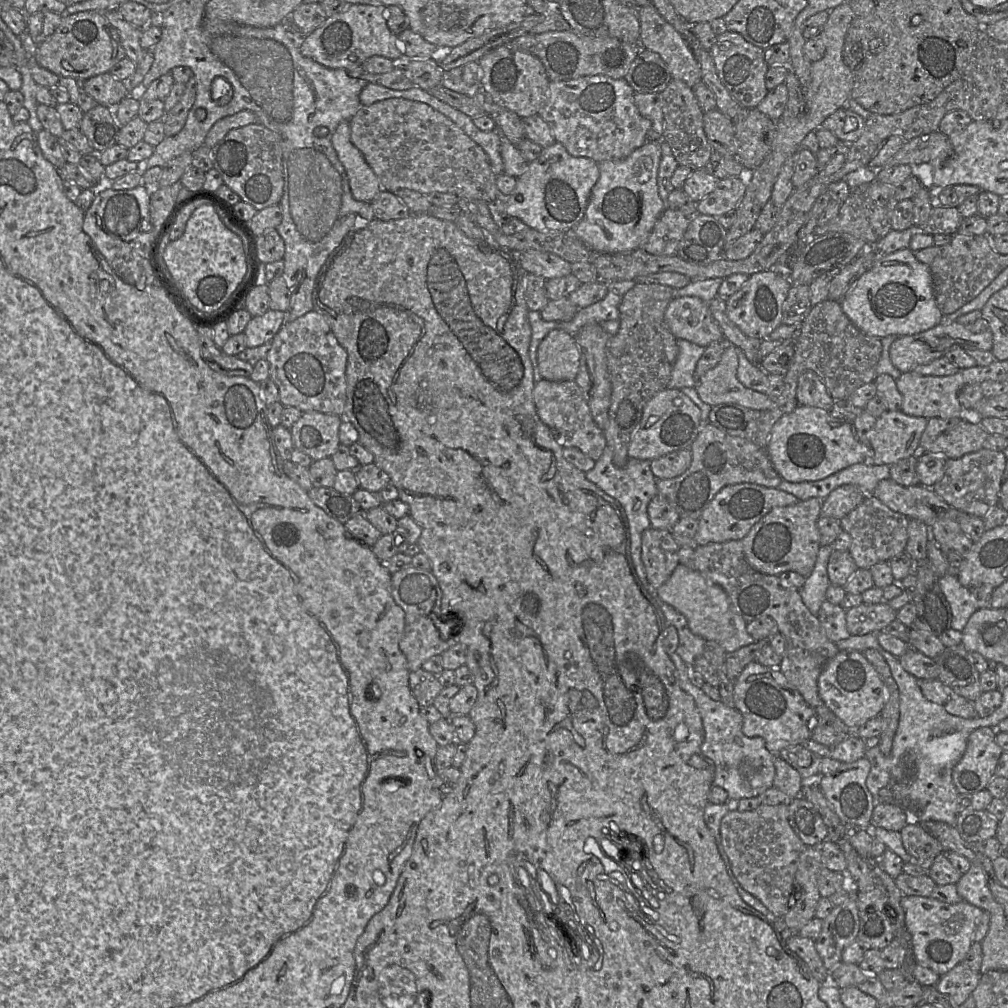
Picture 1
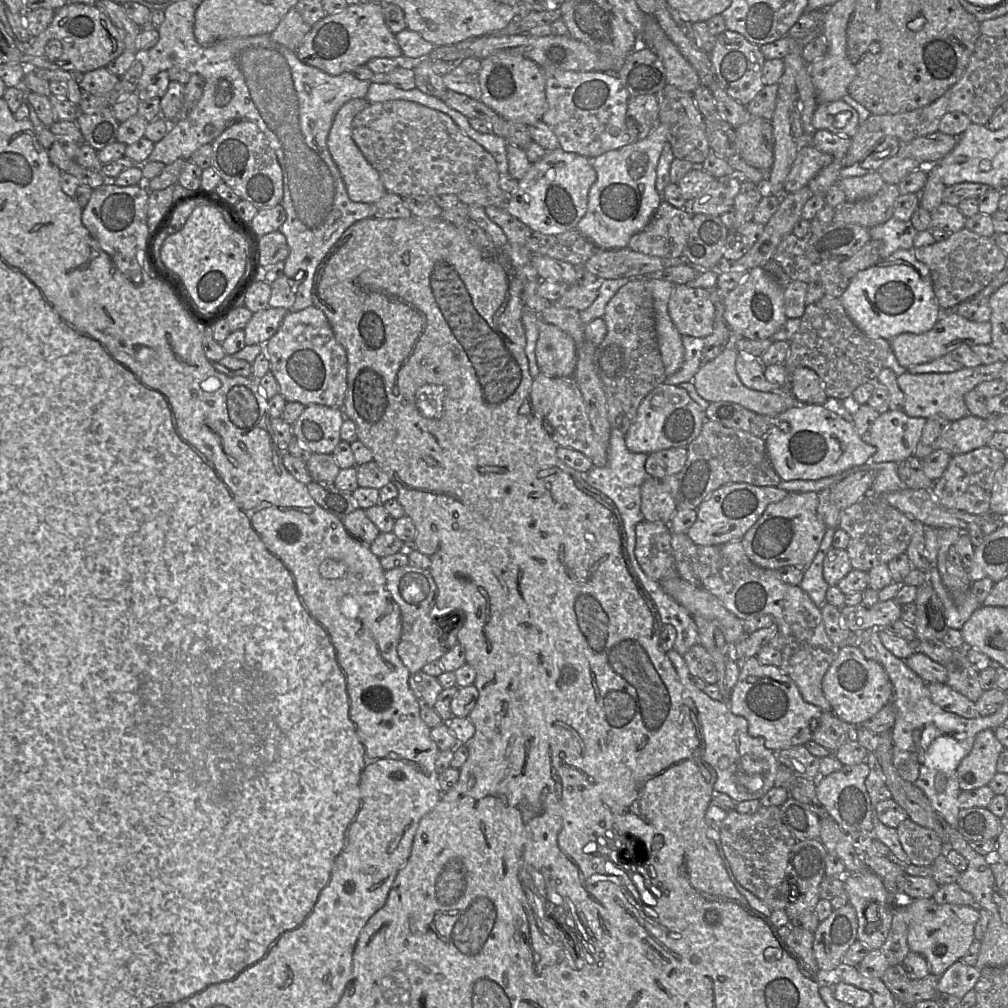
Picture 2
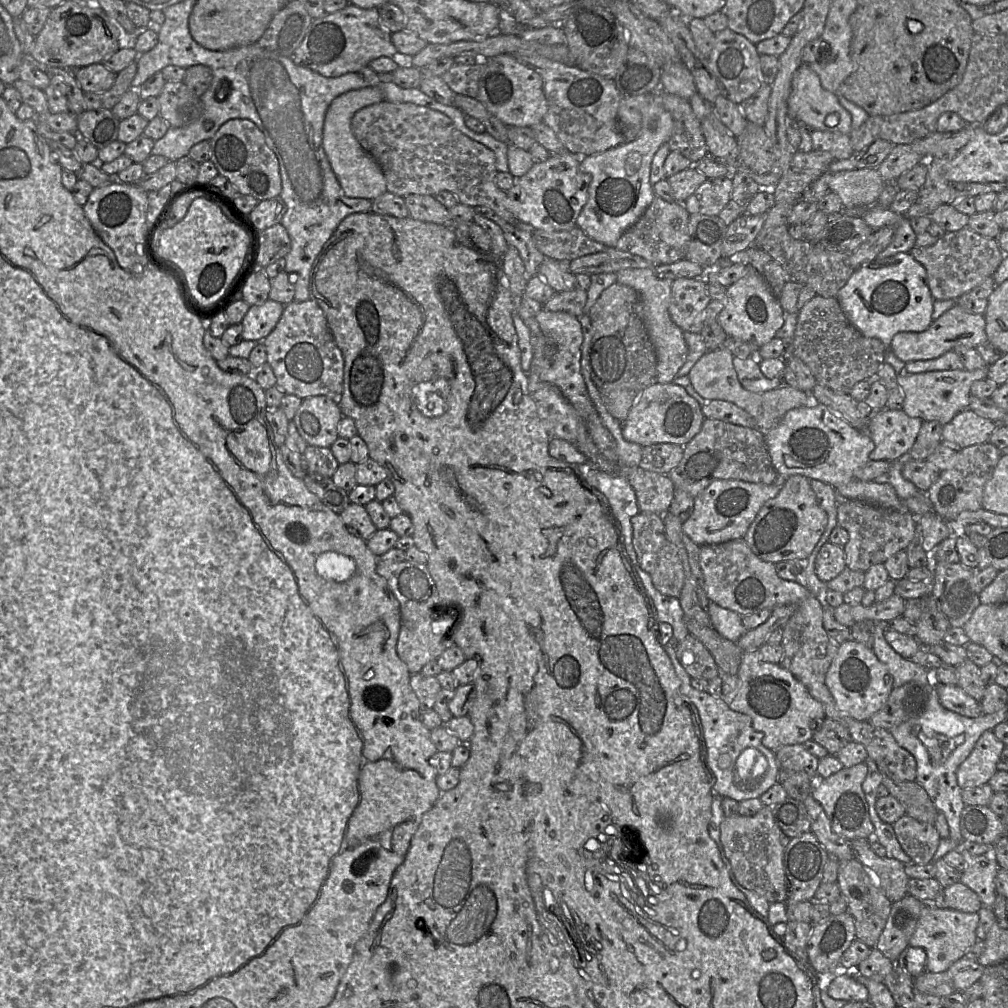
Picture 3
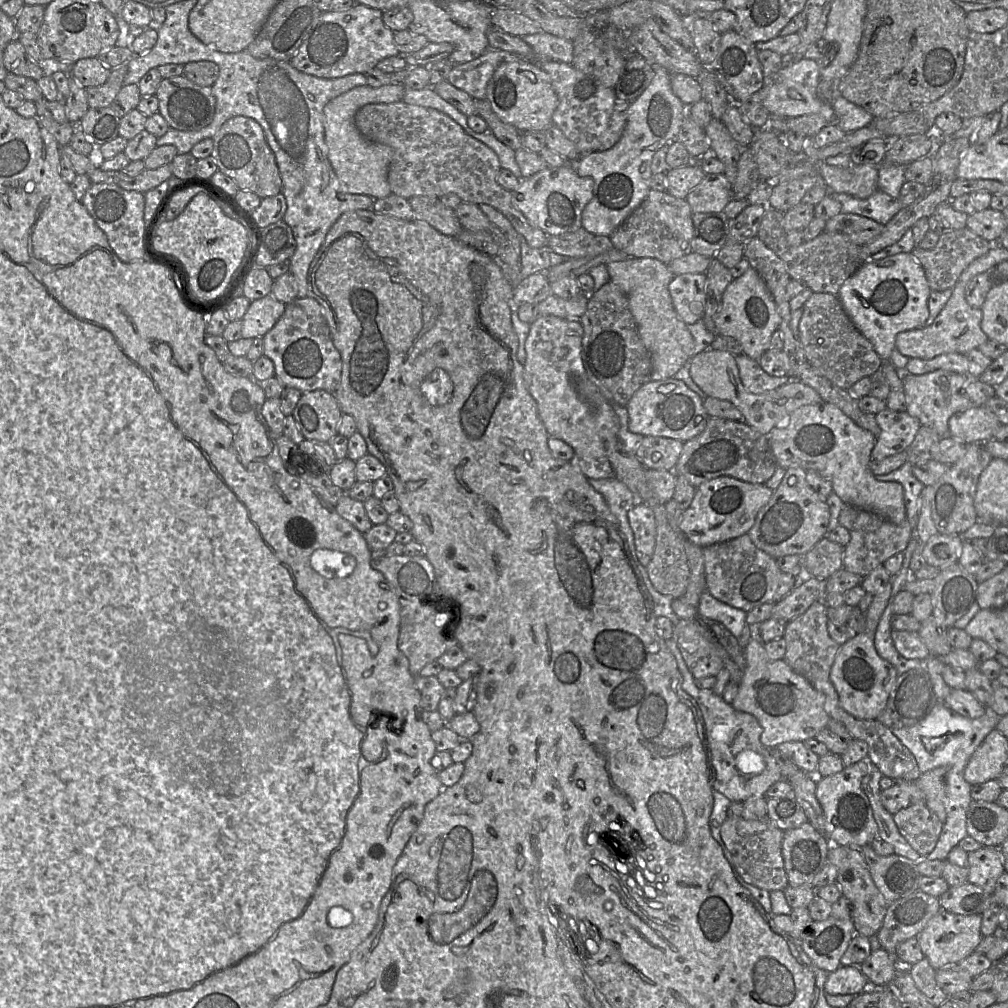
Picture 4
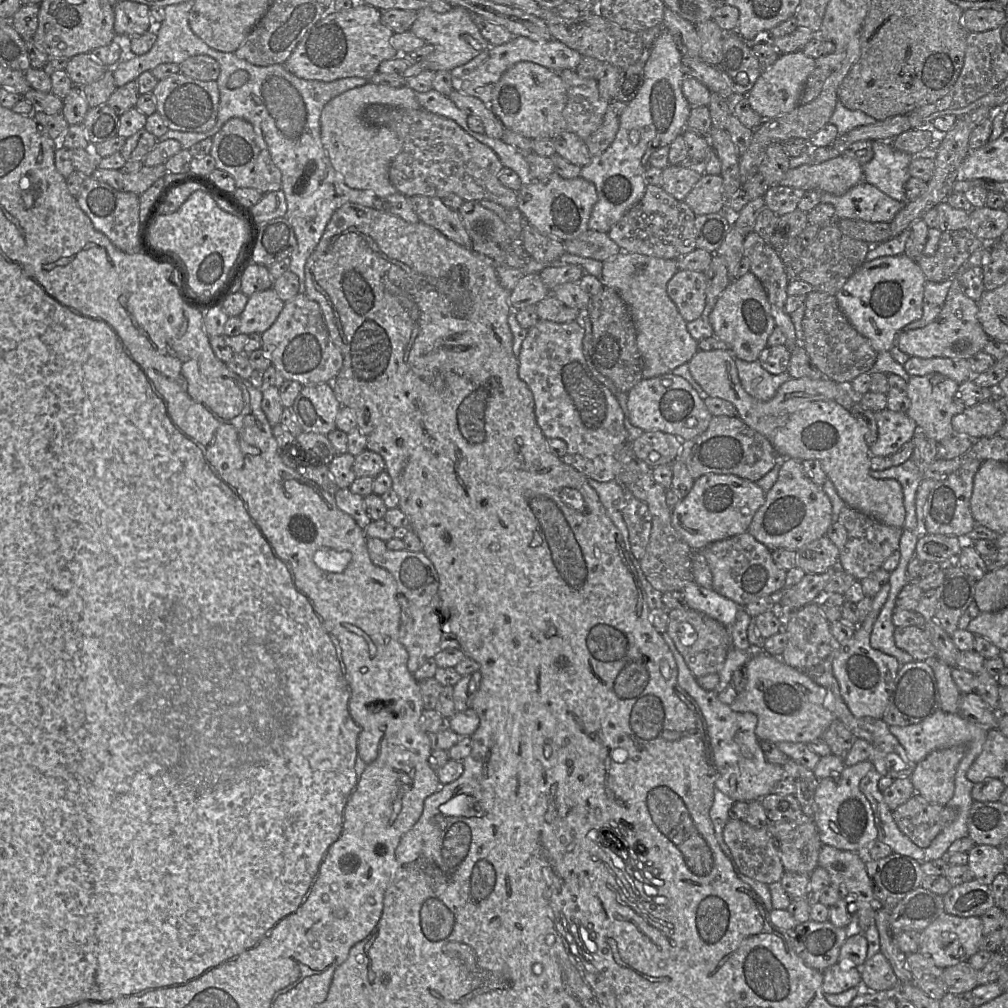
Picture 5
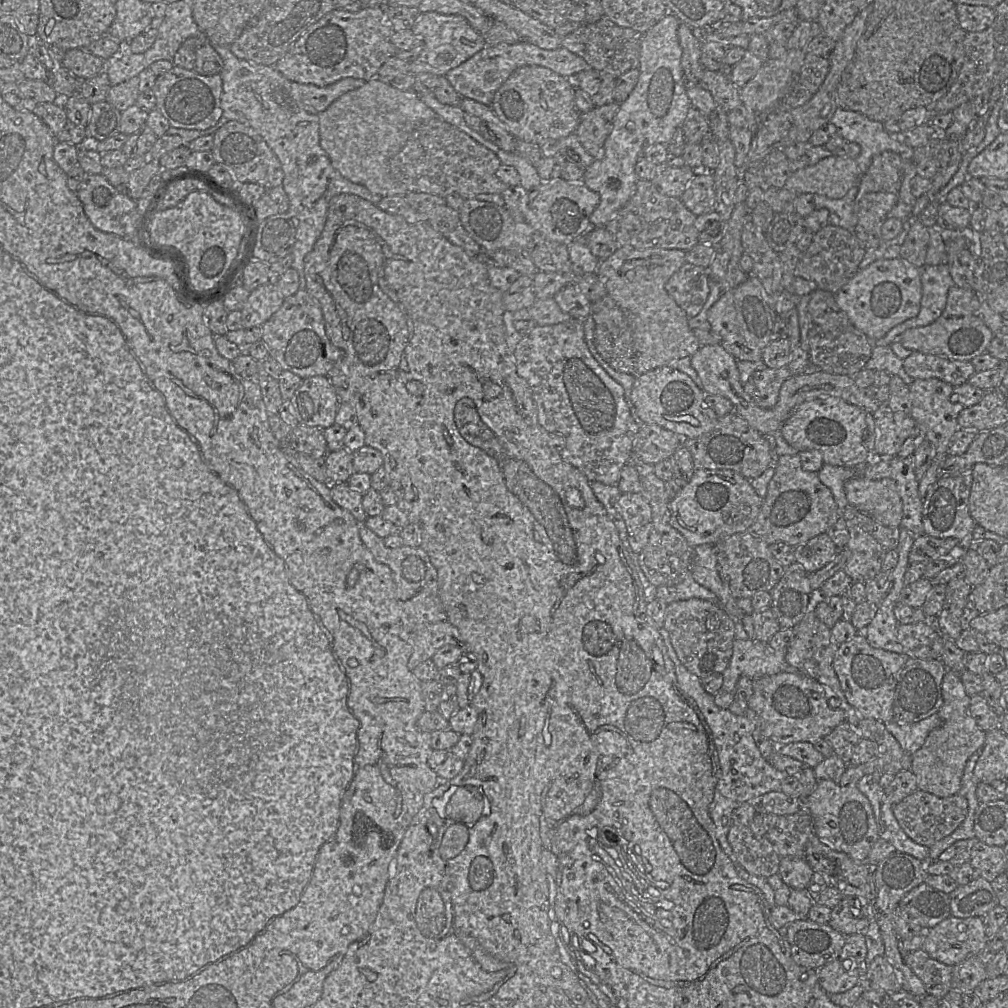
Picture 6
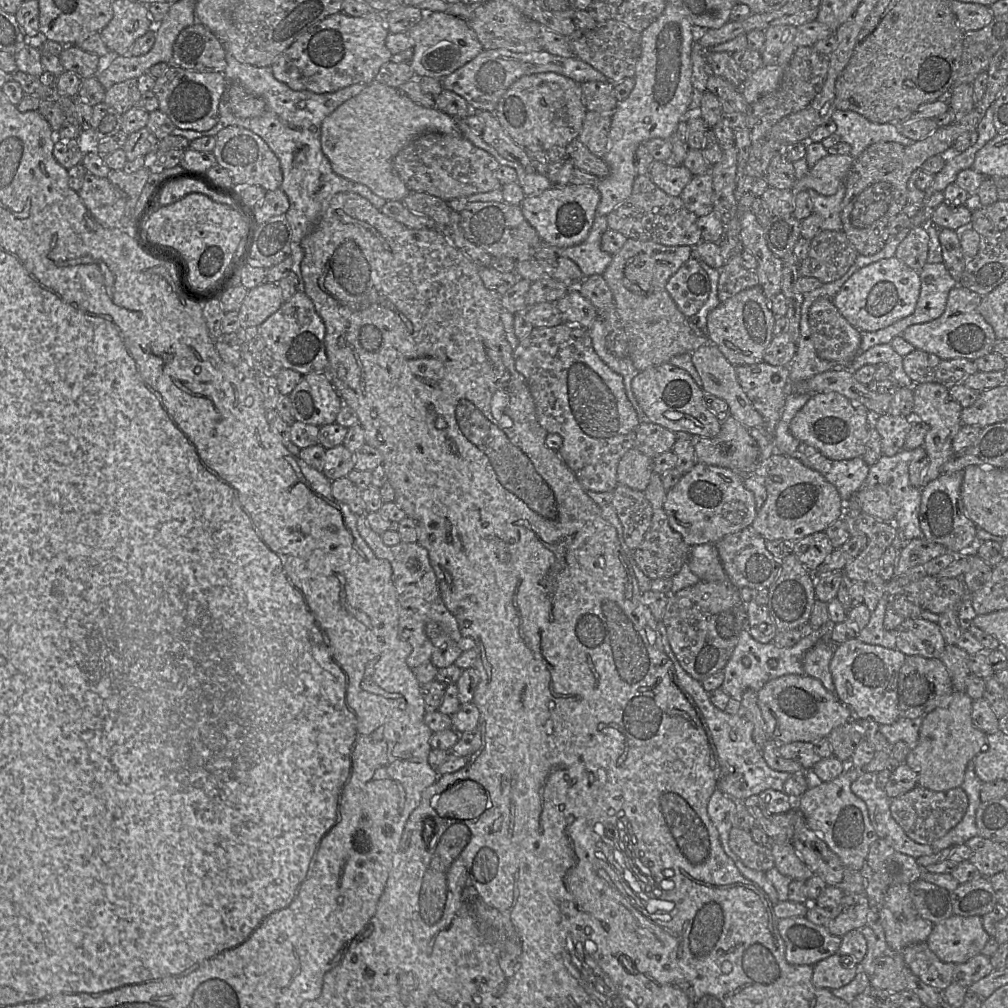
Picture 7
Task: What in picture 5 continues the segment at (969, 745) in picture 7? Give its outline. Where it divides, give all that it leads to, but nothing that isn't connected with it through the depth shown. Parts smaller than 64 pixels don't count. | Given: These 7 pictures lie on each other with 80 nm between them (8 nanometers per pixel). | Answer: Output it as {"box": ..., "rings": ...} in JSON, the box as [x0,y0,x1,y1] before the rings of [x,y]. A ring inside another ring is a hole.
{"box":[910,657,966,804],"rings":[[[937,657],[924,660],[934,671],[938,684],[940,709],[947,713],[958,713],[959,700],[962,693],[956,686],[951,670],[952,667],[940,661]],[[965,746],[937,750],[918,762],[910,777],[916,793],[928,802],[947,804],[954,795],[956,770],[966,753]]]}

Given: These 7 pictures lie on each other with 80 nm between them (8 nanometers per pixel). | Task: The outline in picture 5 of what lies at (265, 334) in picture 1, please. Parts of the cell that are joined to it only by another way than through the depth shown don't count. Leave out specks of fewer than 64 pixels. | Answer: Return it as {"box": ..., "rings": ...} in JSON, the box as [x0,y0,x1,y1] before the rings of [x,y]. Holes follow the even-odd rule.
{"box":[239,288,284,335],"rings":[[[273,288],[251,295],[239,316],[241,333],[261,335],[274,324],[284,304]]]}

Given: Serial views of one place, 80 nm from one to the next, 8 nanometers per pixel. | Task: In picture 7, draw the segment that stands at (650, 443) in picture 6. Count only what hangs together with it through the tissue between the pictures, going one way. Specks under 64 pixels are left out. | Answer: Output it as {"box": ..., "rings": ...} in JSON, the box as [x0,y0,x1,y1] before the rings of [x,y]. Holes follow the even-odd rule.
{"box":[634,419,676,459],"rings":[[[642,419],[636,429],[634,448],[654,459],[664,452],[671,451],[676,438],[676,433]]]}

